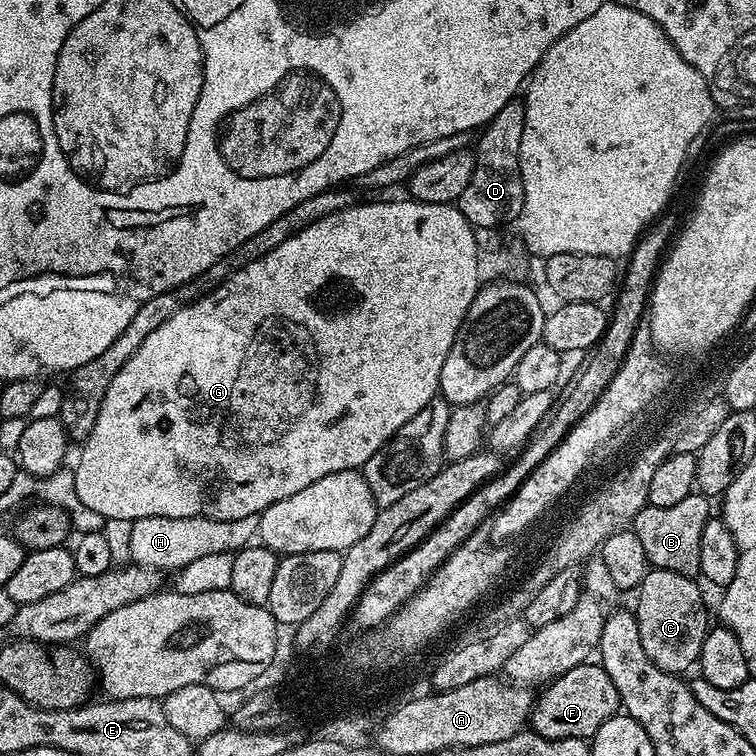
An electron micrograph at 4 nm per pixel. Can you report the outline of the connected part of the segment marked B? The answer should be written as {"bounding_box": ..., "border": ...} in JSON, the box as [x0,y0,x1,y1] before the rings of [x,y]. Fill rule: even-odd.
{"bounding_box":[631,494,710,577],"border":[[[693,494],[682,498],[675,506],[654,506],[648,504],[632,519],[631,531],[638,534],[638,542],[642,542],[642,550],[646,550],[646,558],[653,568],[674,570],[683,576],[695,577],[700,571],[698,546],[702,538],[702,530],[710,518],[708,512],[709,497]]]}

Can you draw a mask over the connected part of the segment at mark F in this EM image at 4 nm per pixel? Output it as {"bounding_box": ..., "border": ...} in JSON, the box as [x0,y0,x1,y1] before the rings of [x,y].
{"bounding_box":[530,662,621,740],"border":[[[585,662],[557,676],[535,697],[530,715],[531,731],[547,740],[578,738],[588,740],[610,717],[621,711],[620,695],[610,682],[610,674],[598,662]]]}

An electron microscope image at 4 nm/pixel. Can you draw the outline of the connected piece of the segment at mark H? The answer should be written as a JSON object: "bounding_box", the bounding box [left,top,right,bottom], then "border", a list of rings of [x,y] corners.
{"bounding_box":[128,514,260,572],"border":[[[248,514],[238,519],[194,518],[142,518],[133,521],[128,534],[128,550],[137,567],[153,568],[159,572],[182,569],[197,559],[211,554],[234,554],[250,544],[258,535],[260,514]]]}

